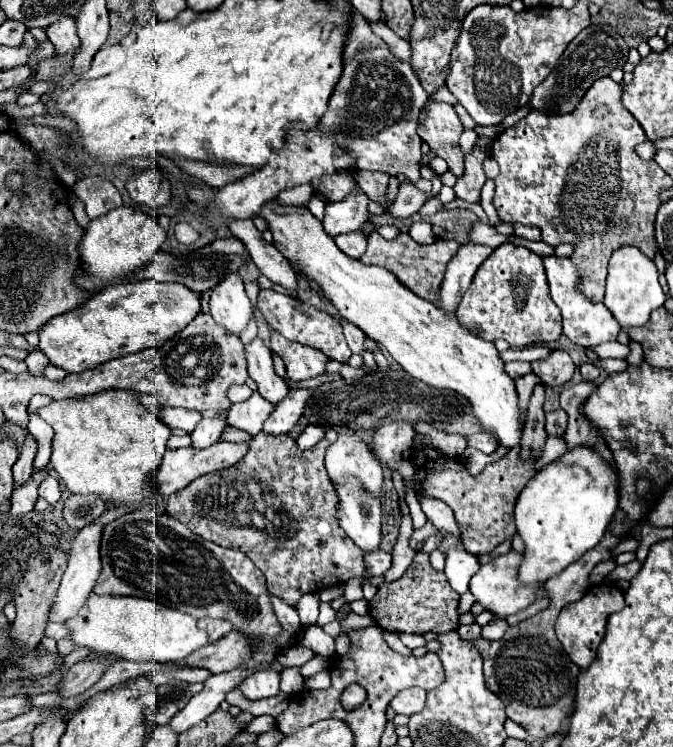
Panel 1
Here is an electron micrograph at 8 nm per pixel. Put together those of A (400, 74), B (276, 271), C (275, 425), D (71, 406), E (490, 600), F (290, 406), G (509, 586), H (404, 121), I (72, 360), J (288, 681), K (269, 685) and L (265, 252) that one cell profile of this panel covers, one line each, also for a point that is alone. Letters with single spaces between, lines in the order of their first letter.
A H
B L
C F
D
E G
I
J
K

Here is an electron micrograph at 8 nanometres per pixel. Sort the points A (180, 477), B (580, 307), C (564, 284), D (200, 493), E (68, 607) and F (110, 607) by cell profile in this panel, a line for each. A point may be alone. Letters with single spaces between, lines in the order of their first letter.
A
B C
D
E
F

